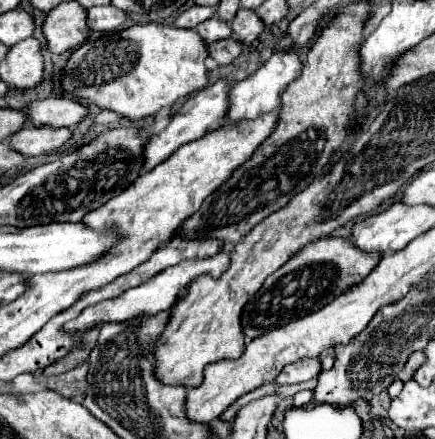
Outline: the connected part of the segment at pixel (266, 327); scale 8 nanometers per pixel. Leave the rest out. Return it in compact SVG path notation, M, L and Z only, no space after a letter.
M326 238L304 246L284 266L272 272L254 298L250 298L242 308L242 332L246 340L250 342L294 318L318 312L342 290L362 282L362 278L374 270L378 260L380 258L374 258L374 254L362 254L362 250L354 250L354 246L350 246L350 242L344 238Z

